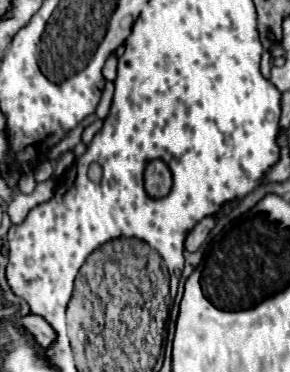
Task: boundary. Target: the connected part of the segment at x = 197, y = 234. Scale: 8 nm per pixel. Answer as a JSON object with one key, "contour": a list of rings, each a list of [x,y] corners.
{"contour":[[[204,217],[204,219],[188,233],[184,247],[186,247],[188,251],[196,251],[196,249],[204,243],[204,239],[208,237],[208,233],[210,233],[212,227],[214,227],[214,217]]]}

